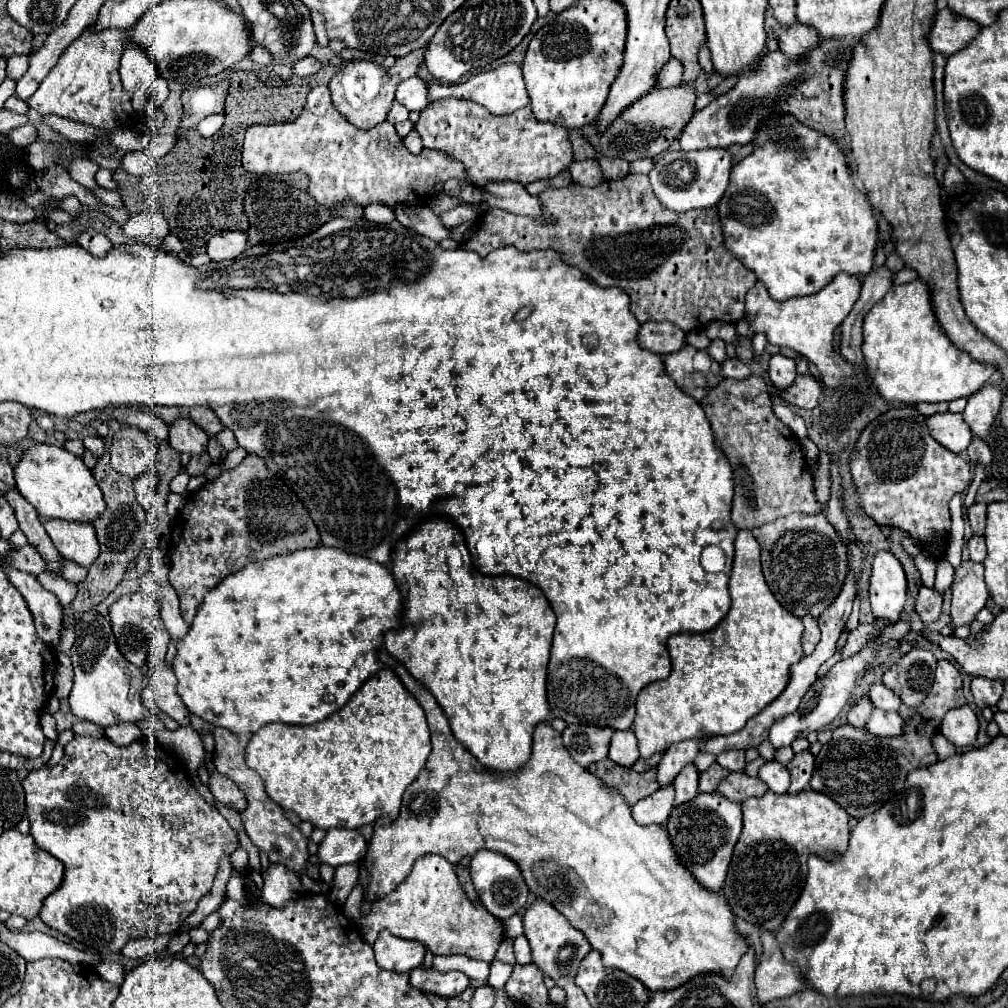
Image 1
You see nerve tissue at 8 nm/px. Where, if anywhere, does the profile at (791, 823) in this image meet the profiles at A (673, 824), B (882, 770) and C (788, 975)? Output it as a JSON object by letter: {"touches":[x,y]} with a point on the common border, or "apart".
{"A":{"touches":[733,847]},"B":{"touches":[832,799]},"C":{"touches":[768,930]}}

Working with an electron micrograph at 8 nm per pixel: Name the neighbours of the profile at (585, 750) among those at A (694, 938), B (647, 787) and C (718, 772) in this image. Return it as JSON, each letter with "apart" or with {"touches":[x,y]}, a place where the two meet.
{"A":{"touches":[570,754]},"B":{"touches":[597,761]},"C":"apart"}

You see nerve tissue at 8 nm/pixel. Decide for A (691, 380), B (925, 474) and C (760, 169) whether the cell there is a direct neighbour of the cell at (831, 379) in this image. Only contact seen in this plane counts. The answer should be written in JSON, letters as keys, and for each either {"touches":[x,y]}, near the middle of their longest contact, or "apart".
{"A":"apart","B":"apart","C":{"touches":[806,294]}}

